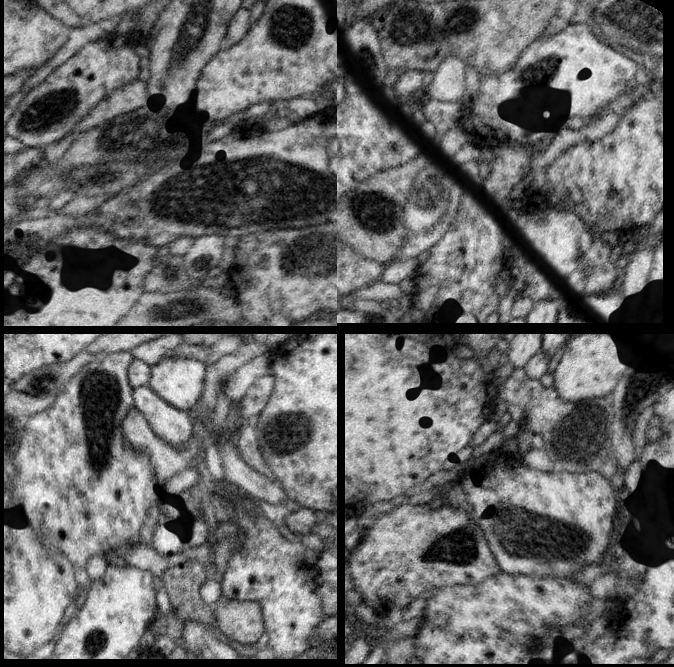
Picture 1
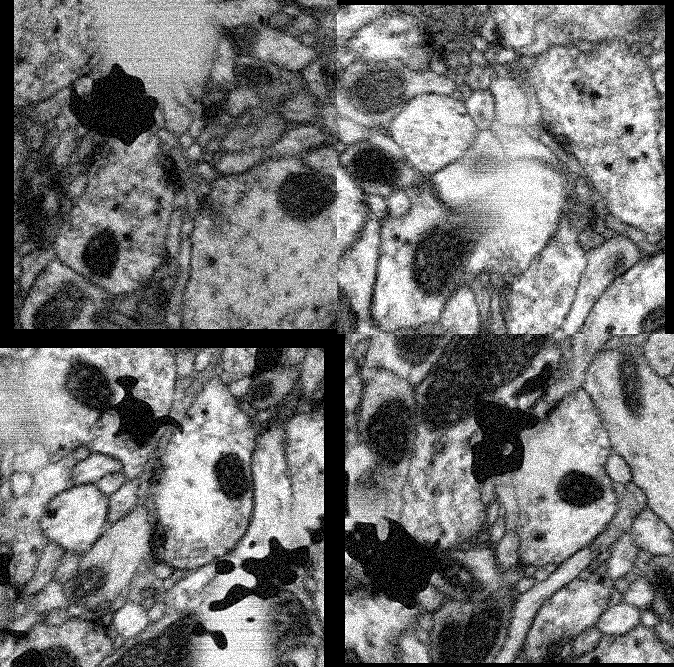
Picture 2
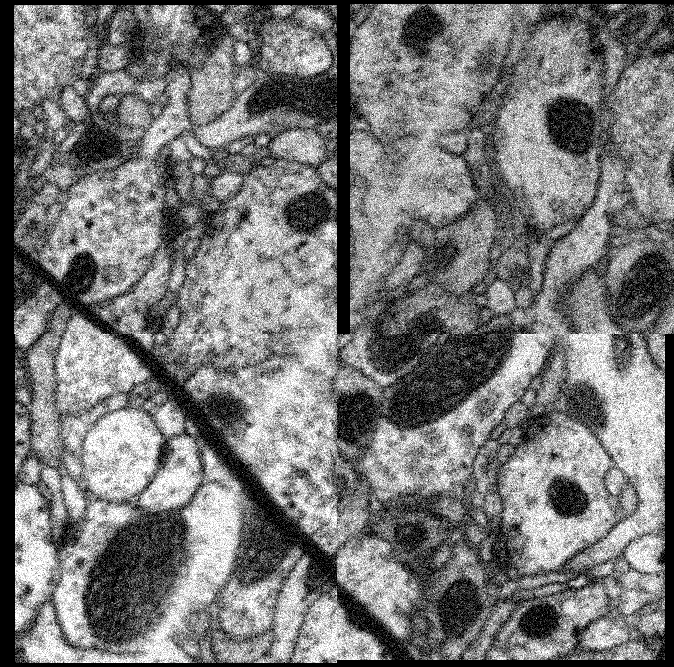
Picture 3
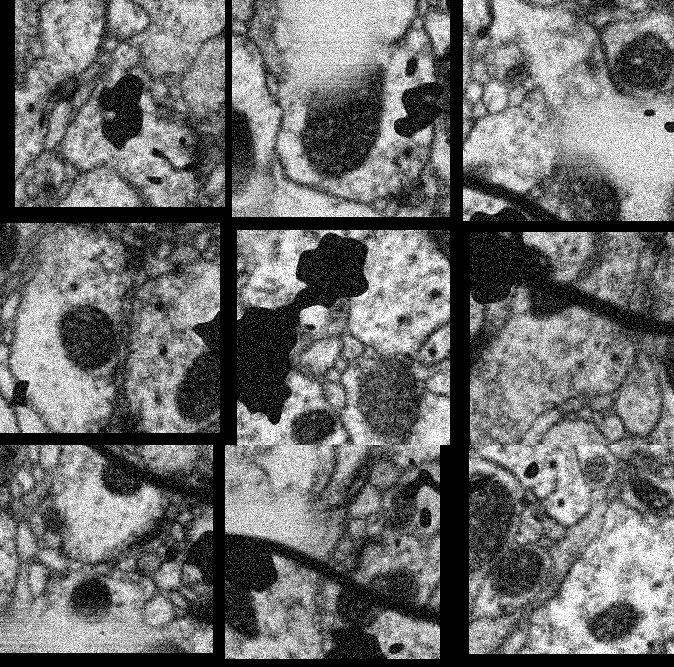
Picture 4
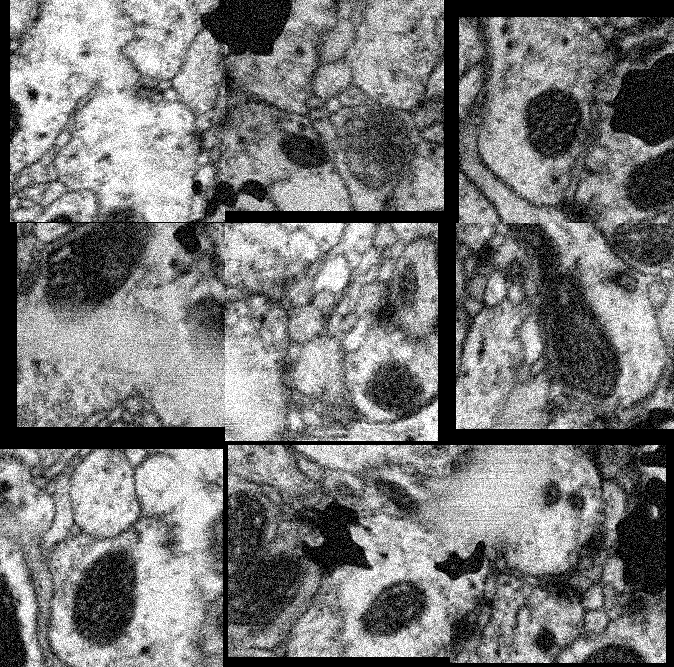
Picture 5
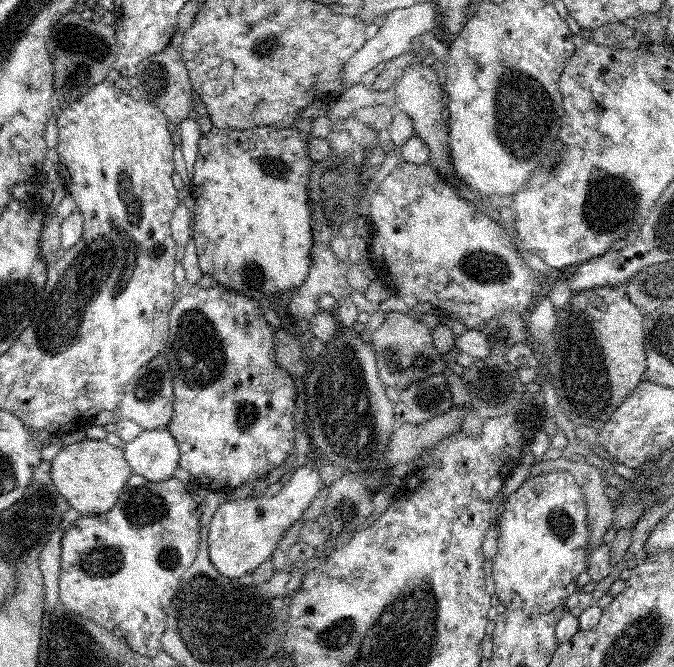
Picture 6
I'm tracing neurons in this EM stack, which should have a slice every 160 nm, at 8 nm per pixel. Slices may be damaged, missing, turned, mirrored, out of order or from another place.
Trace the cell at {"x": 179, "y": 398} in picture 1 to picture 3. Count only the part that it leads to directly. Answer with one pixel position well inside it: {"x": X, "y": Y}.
{"x": 439, "y": 189}

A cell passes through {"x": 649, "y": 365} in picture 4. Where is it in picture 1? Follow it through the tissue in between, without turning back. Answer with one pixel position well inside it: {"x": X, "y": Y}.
{"x": 524, "y": 345}

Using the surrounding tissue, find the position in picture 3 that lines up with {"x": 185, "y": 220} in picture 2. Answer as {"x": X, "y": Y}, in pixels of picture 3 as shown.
{"x": 185, "y": 239}

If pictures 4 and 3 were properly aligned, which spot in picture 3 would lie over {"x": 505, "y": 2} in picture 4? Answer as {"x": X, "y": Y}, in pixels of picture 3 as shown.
{"x": 507, "y": 216}

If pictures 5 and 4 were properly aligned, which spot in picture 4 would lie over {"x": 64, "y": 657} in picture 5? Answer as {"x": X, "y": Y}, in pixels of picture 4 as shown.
{"x": 296, "y": 170}

